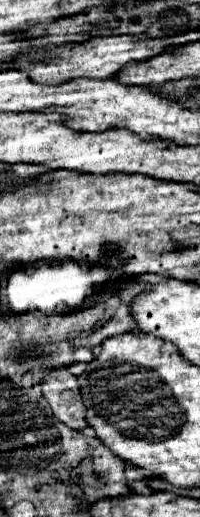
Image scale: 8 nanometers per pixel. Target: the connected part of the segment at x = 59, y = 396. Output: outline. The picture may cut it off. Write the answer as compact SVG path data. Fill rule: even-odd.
M67 367L51 369L39 383L39 389L53 409L53 415L71 429L83 429L85 405L79 395L79 383Z

